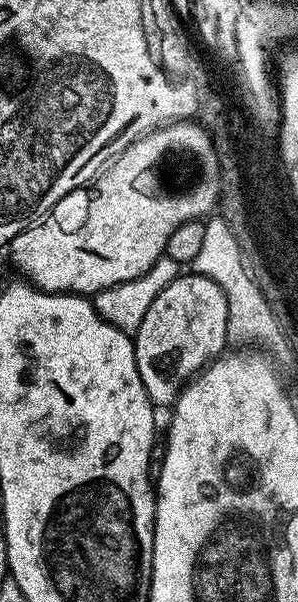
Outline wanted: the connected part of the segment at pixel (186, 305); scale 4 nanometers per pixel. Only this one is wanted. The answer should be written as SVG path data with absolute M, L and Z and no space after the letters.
M181 274L153 298L153 306L149 306L141 326L133 333L137 370L152 404L174 405L188 380L224 355L223 347L229 344L227 318L225 290L213 278Z

